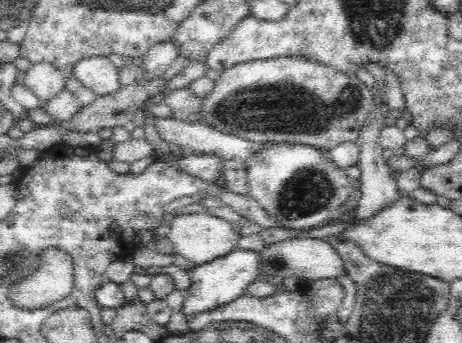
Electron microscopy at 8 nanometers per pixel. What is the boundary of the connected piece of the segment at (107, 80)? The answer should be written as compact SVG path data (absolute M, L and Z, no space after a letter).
M85 58L74 65L73 77L97 97L114 94L120 88L120 76L109 58Z

